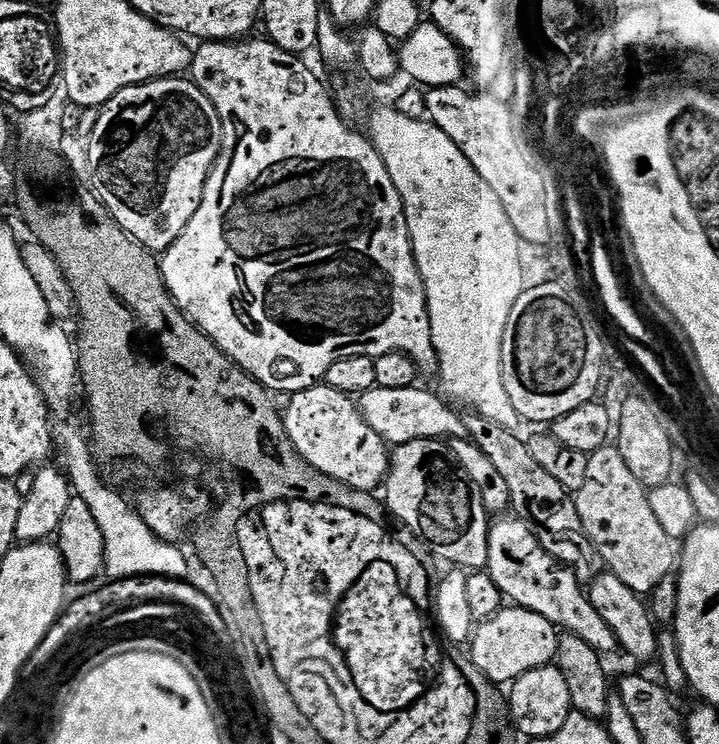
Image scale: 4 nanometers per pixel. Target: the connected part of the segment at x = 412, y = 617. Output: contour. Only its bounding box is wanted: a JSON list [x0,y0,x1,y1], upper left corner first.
[334,562,428,713]

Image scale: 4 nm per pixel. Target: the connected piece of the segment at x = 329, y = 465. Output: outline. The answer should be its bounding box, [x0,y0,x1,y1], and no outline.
[282,382,390,492]

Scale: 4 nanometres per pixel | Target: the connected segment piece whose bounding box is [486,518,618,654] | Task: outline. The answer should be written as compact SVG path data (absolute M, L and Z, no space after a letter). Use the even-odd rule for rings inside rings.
M496 518L488 530L488 566L486 571L498 582L505 601L517 608L525 608L555 624L557 629L574 634L594 646L601 654L617 651L618 645L614 630L606 626L606 621L590 602L585 585L573 569L555 560L540 545L538 538L528 529L523 520L515 518Z

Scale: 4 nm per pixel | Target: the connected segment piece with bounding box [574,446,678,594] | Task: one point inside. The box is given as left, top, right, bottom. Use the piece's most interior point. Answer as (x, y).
(628, 539)

